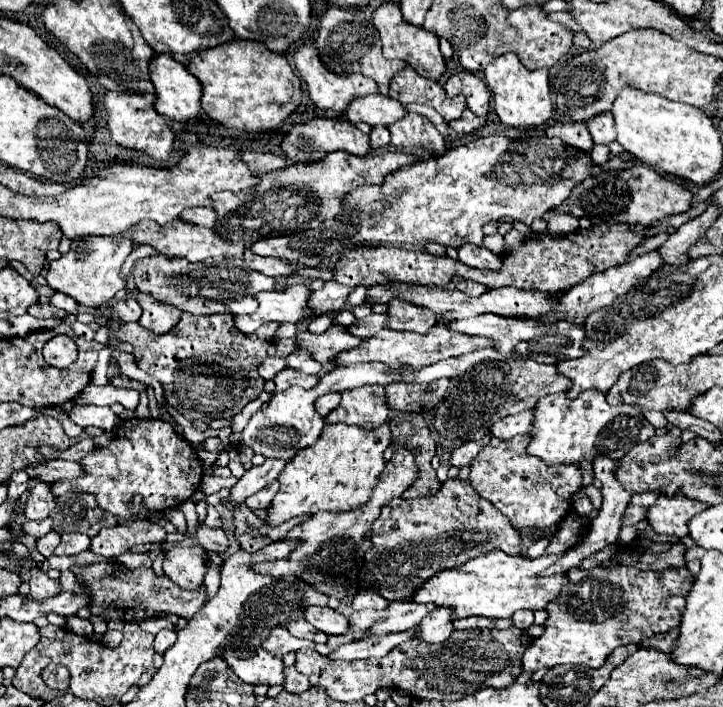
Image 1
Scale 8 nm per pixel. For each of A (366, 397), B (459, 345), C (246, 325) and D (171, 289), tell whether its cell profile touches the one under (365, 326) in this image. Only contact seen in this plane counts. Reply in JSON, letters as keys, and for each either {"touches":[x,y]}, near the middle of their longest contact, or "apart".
{"A":"apart","B":{"touches":[375,334]},"C":"apart","D":"apart"}

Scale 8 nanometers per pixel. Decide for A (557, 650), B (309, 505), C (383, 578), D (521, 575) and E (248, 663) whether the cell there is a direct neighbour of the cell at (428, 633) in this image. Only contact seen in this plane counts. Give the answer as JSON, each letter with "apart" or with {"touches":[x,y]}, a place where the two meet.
{"A":"apart","B":"apart","C":"apart","D":{"touches":[449,607]},"E":"apart"}

